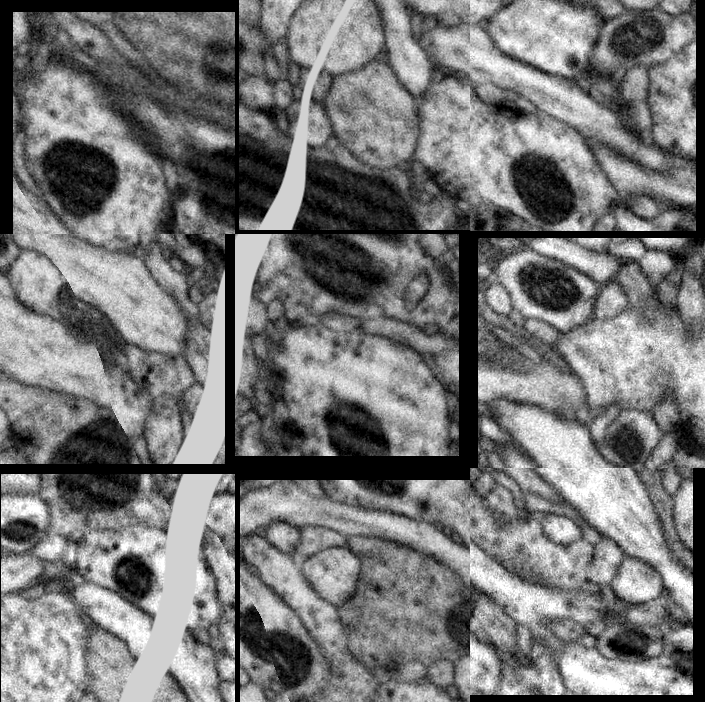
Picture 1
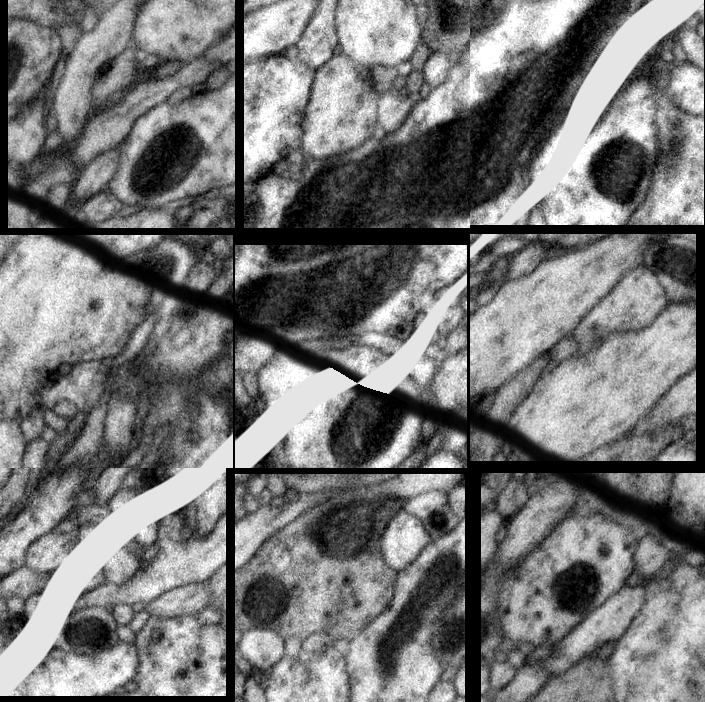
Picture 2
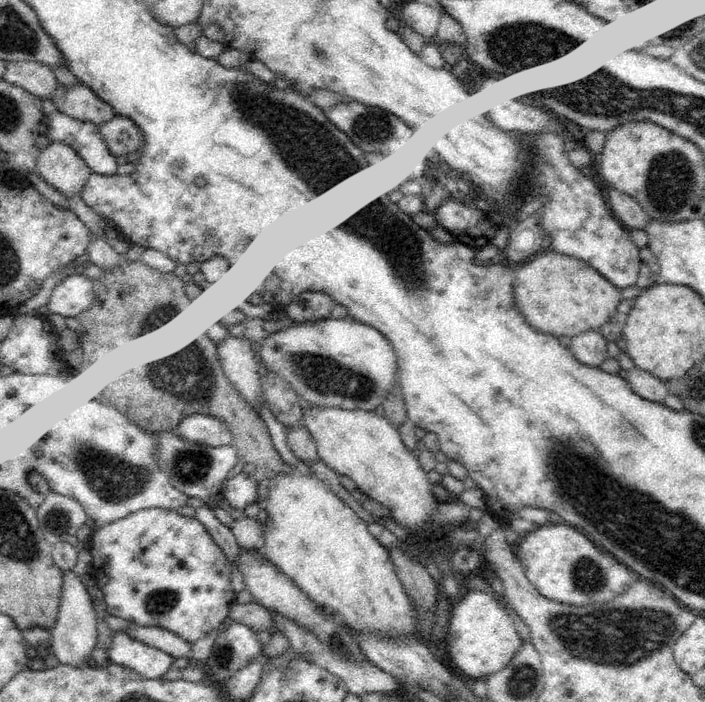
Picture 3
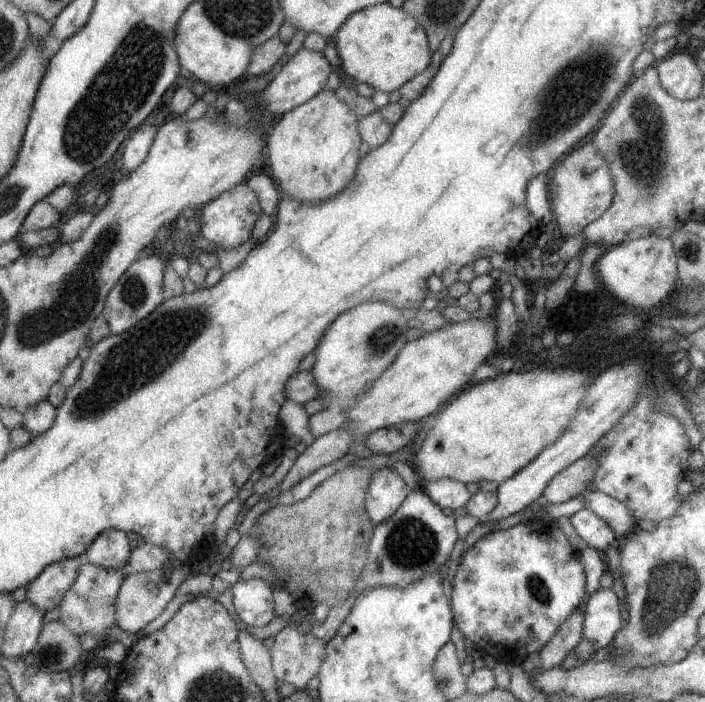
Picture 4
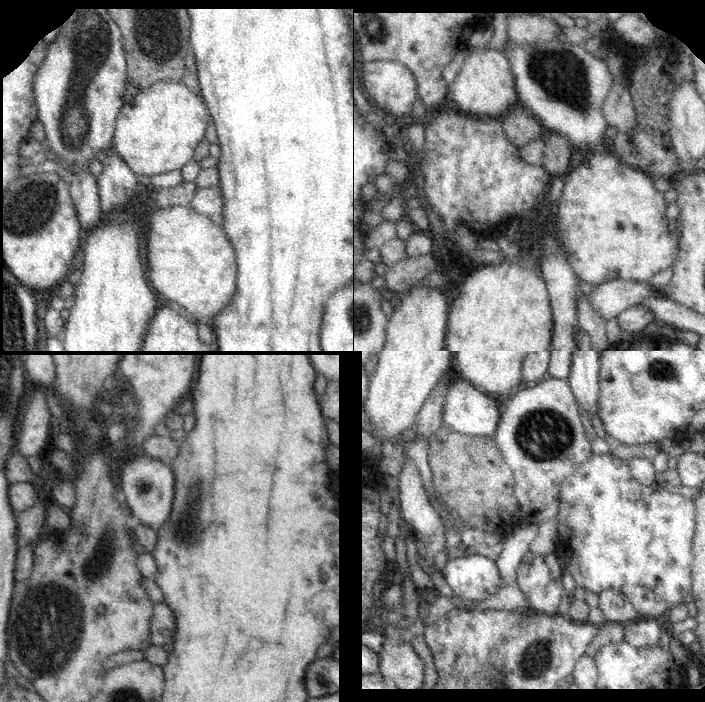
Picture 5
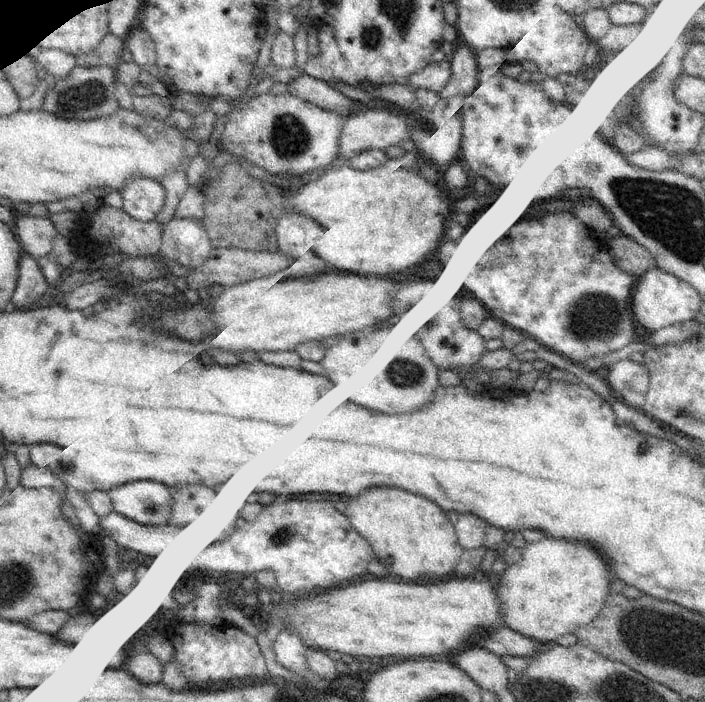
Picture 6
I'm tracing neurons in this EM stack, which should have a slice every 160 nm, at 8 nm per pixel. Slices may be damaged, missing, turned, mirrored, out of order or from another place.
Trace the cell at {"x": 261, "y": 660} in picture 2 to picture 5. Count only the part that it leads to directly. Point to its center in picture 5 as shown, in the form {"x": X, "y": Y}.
{"x": 473, "y": 578}

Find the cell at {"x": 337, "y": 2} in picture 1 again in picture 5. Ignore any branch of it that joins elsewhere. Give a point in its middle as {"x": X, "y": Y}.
{"x": 159, "y": 130}

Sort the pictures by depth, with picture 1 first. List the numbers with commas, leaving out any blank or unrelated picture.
1, 2, 3, 4, 5, 6

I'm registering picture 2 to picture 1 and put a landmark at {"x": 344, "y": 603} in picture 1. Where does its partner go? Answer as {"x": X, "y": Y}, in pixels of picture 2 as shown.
{"x": 395, "y": 576}

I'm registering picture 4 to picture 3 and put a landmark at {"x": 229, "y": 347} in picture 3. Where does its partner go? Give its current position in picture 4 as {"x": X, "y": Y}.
{"x": 311, "y": 477}

